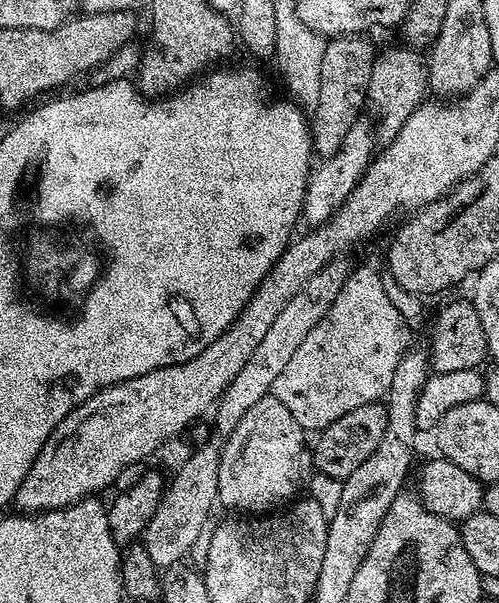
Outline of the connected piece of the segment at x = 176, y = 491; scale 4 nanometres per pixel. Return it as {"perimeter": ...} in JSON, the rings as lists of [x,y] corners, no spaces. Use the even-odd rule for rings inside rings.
{"perimeter":[[[214,441],[195,448],[173,479],[171,477],[163,490],[165,493],[160,503],[153,508],[151,521],[142,534],[142,544],[157,568],[171,568],[181,562],[191,552],[198,535],[207,526],[208,515],[218,498],[220,450],[221,446]]]}

